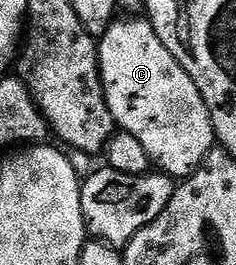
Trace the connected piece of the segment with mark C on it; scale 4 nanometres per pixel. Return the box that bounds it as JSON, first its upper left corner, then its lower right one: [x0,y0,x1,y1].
[97,19,217,179]

